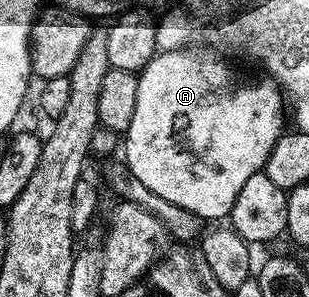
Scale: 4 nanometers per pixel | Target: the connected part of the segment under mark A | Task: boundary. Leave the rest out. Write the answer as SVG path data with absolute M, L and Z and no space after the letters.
M194 48L178 49L173 52L161 51L153 56L151 61L138 74L136 108L133 110L133 120L125 134L127 142L124 140L121 145L121 153L123 151L124 155L127 156L127 160L125 160L126 167L130 169L133 176L136 176L137 179L144 183L145 187L161 198L167 199L169 203L173 203L177 207L183 207L205 221L221 217L226 218L230 214L232 205L236 201L236 195L241 191L242 184L249 179L250 175L262 170L270 151L276 145L277 139L285 131L285 125L283 125L285 101L279 87L273 83L255 86L233 85L232 81L227 79L225 75L225 65L222 61L224 60L214 52Z

